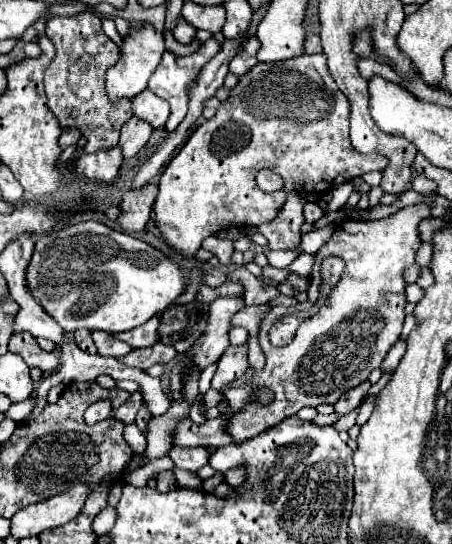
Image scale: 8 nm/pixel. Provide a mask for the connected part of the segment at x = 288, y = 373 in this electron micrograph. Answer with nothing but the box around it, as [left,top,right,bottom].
[229,203,431,441]

